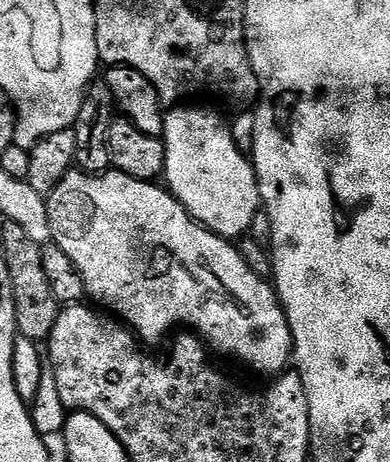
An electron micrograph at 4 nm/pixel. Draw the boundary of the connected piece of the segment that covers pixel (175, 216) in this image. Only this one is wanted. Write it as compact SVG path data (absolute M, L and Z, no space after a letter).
M72 171L63 176L61 183L57 183L53 192L46 194L49 223L51 224L51 241L58 243L61 251L65 251L65 255L69 255L73 259L73 263L77 263L77 271L81 271L81 275L85 278L87 297L96 306L104 305L108 309L104 310L108 314L114 315L120 322L125 323L140 342L146 343L148 341L149 344L155 345L170 329L176 328L175 330L178 330L180 327L186 327L202 337L216 354L219 352L224 353L227 357L236 357L237 360L244 361L249 368L256 369L259 373L278 375L284 372L293 361L293 342L287 316L272 282L258 277L253 271L249 271L249 263L245 263L245 259L240 255L238 248L228 238L220 237L219 234L211 232L204 225L200 225L174 195L168 192L166 188L163 190L158 189L159 187L158 184L150 181L138 181L118 171L108 171L98 175Z

